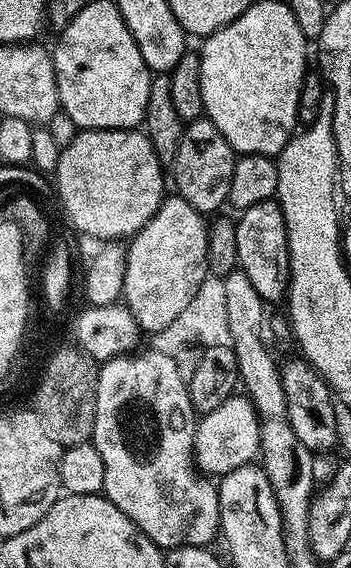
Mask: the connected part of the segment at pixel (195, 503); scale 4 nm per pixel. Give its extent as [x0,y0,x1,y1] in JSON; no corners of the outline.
[91,350,220,550]

